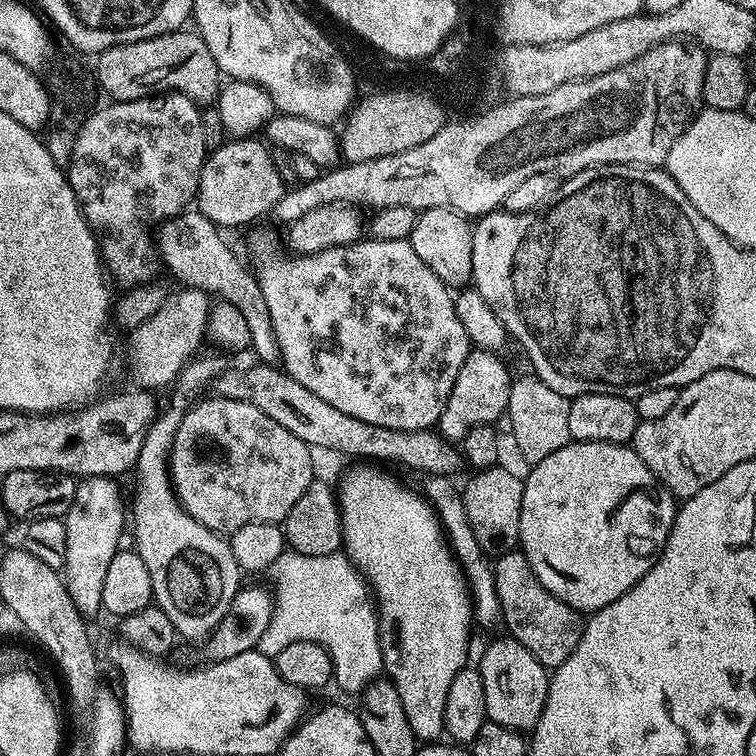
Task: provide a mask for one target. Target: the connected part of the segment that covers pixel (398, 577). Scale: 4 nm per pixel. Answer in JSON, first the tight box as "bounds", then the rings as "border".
{"bounds":[338,467,474,742],"border":[[[364,467],[368,468],[350,469],[340,488],[338,484],[340,526],[344,531],[342,548],[352,567],[370,585],[378,609],[383,671],[398,690],[398,698],[402,698],[406,722],[410,722],[410,730],[417,741],[436,742],[445,735],[444,715],[450,682],[454,682],[456,675],[469,663],[468,631],[472,628],[474,600],[464,570],[446,539],[433,505],[421,493],[420,497],[394,477],[379,472],[376,469],[379,467]]]}

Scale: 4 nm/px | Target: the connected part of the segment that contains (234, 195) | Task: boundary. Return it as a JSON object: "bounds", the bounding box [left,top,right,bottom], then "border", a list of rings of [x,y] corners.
{"bounds":[198,138,286,230],"border":[[[232,138],[227,142],[207,153],[198,193],[199,210],[224,230],[252,224],[267,212],[269,215],[286,191],[285,177],[270,160],[267,143],[259,144],[256,138]]]}

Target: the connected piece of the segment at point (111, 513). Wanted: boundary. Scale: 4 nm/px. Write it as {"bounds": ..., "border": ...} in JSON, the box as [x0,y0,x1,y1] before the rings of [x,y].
{"bounds":[62,476,126,618],"border":[[[89,476],[81,479],[76,486],[74,502],[67,516],[63,517],[66,526],[66,562],[62,569],[66,590],[74,600],[82,616],[91,618],[103,609],[102,585],[106,582],[106,569],[114,554],[121,551],[120,535],[126,532],[126,500],[120,497],[120,488],[110,476]]]}

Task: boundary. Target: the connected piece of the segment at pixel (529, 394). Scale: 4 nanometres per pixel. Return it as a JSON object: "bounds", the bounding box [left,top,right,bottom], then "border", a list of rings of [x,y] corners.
{"bounds":[506,375,572,466],"border":[[[517,375],[512,381],[506,421],[512,427],[512,440],[525,460],[525,465],[531,466],[542,462],[546,454],[554,454],[562,446],[572,440],[570,434],[570,406],[572,400],[567,396],[550,390],[550,386],[536,379],[535,375]]]}

